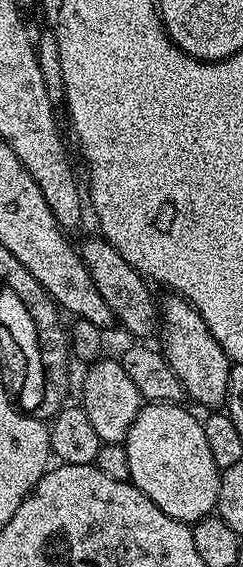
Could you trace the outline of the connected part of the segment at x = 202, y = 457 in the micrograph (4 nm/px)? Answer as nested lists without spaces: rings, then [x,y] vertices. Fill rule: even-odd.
[[[145,403],[123,445],[130,461],[131,483],[158,505],[162,514],[191,526],[203,516],[213,515],[221,469],[216,467],[214,454],[210,454],[201,417],[184,407],[183,403]]]

